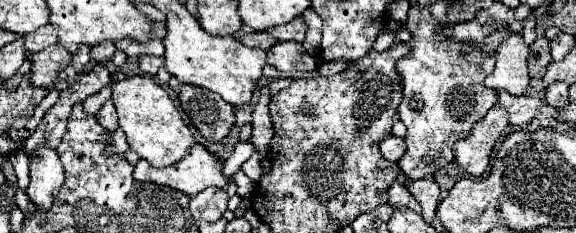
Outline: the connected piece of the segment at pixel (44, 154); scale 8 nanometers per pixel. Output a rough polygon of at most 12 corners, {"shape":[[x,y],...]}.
{"shape":[[39,147],[27,195],[49,211],[63,183],[57,151]]}

